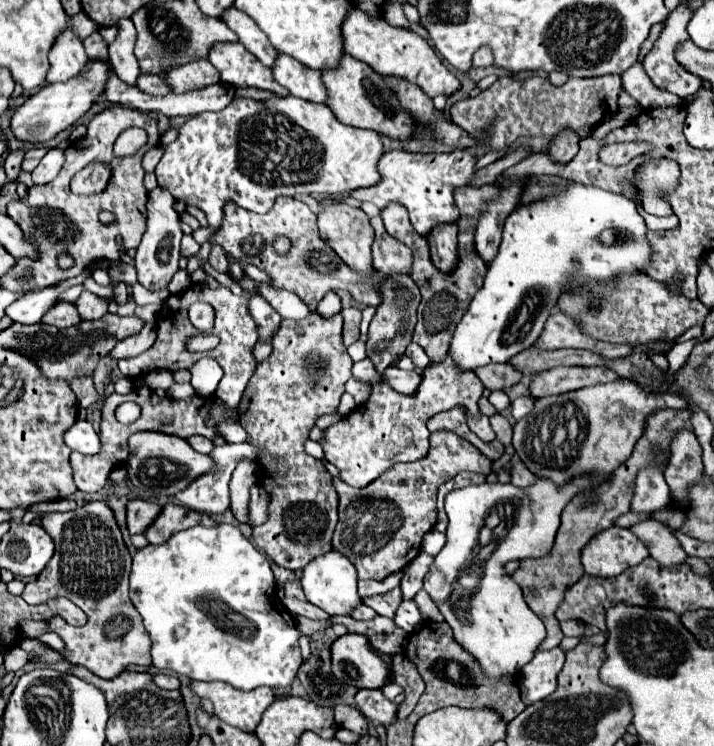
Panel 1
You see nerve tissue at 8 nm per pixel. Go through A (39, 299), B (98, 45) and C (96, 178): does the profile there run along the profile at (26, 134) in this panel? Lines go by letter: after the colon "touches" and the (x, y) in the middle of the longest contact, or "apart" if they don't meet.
A: apart
B: touches (99, 59)
C: apart

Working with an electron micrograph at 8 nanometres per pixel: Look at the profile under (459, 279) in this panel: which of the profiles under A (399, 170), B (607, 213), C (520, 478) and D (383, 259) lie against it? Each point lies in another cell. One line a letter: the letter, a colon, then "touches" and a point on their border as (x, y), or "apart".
A: touches (407, 213)
B: touches (467, 308)
C: apart
D: touches (399, 241)

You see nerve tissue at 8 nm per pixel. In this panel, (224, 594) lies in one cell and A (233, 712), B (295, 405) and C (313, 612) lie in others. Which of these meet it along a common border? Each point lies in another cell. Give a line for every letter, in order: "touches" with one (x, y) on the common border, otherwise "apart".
A: touches (233, 686)
B: touches (260, 549)
C: touches (286, 609)

